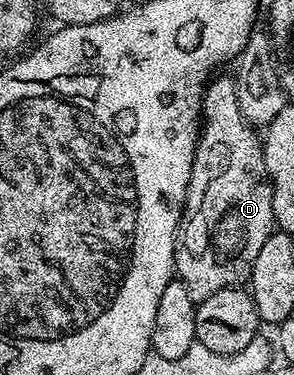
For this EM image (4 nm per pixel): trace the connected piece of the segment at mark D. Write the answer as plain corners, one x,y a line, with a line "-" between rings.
230,74
221,75
212,78
203,92
201,130
191,162
187,199
183,203
183,218
175,244
175,275
189,289
189,297
196,301
212,297
213,293
226,287
246,284
251,277
253,261
257,261
257,253
261,253
261,245
265,245
276,226
273,189
260,136
256,128
245,121
241,105
237,105
234,78

